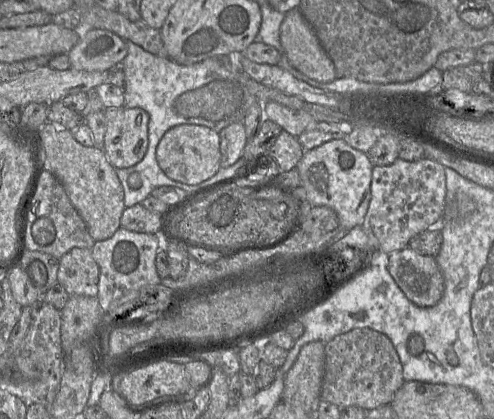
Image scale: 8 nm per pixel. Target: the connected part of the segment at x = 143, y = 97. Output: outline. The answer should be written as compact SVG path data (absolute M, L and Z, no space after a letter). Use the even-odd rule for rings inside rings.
M126 41L126 45L127 55L120 65L125 75L124 106L145 110L149 114L149 123L148 147L144 158L132 167L115 169L124 191L125 208L141 204L155 188L161 186L176 187L190 192L218 181L229 169L220 168L217 174L195 185L170 179L159 167L156 149L166 131L177 125L201 125L219 133L232 123L243 122L247 110L257 102L257 98L246 86L246 79L251 78L242 71L232 69L227 57L211 57L185 66L170 58L153 55L132 42ZM132 173L139 173L141 176L142 184L139 189L132 189L128 184L128 177Z

